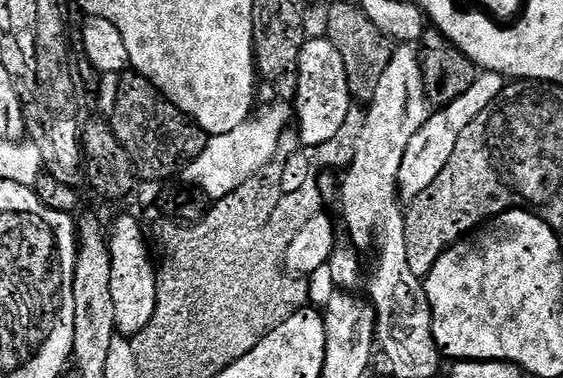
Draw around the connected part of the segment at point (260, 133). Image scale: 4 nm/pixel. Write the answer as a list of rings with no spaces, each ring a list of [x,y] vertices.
[[[284,99],[277,100],[278,103],[272,103],[260,108],[255,112],[252,118],[244,121],[236,128],[234,133],[213,134],[203,148],[198,159],[185,166],[182,171],[185,184],[199,189],[209,200],[217,201],[228,194],[232,194],[243,181],[244,171],[244,147],[242,145],[241,135],[246,135],[246,167],[247,172],[259,172],[273,159],[277,150],[280,135],[289,128],[294,119],[293,106]]]

